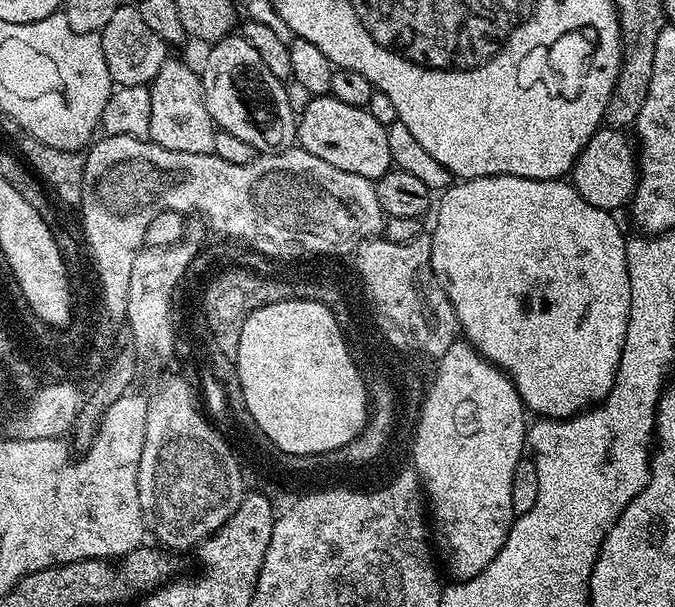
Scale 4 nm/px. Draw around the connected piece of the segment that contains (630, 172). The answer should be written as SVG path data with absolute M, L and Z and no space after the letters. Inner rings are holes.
M601 126L586 142L586 146L577 154L572 164L570 183L572 187L590 202L590 206L617 210L625 207L626 201L635 191L638 179L638 160L628 149L628 140L623 136L623 131L612 126Z

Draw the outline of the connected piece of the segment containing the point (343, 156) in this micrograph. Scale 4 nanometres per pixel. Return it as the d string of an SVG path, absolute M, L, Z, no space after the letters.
M316 94L303 105L299 115L300 125L296 128L299 147L322 158L322 162L373 182L382 179L393 167L387 127L380 124L367 107L347 105L331 94Z

